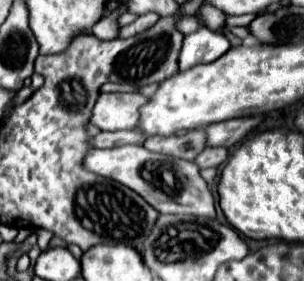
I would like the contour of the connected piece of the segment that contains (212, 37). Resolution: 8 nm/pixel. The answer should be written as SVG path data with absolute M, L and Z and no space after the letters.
M202 26L198 32L184 38L184 46L182 46L180 58L178 58L178 68L188 70L198 64L214 62L222 54L226 54L228 48L230 48L230 42L224 34L212 32Z

